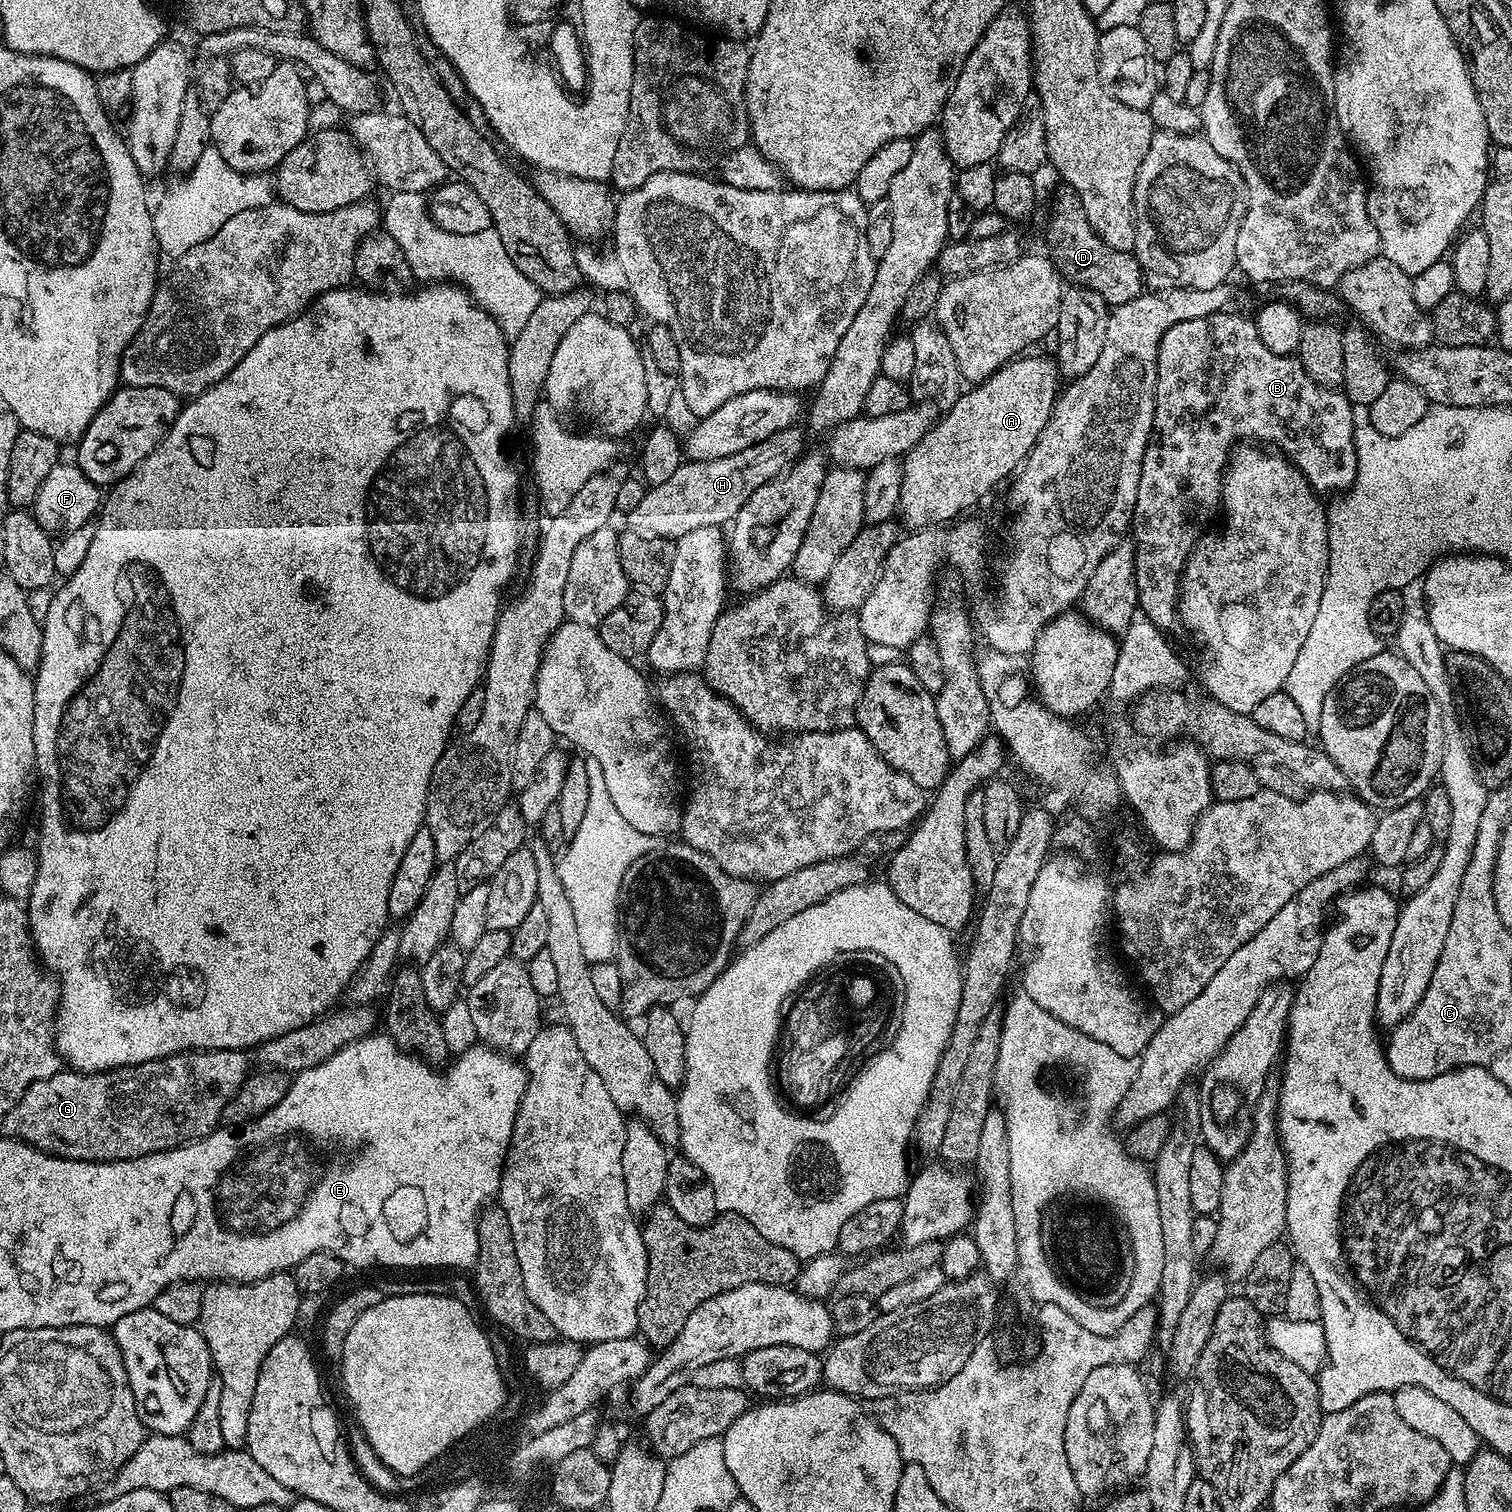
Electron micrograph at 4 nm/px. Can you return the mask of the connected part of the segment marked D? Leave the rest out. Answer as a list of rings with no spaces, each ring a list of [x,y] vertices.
[[[1061,183],[1059,187],[1056,197],[1052,200],[1052,217],[1048,220],[1047,251],[1056,271],[1069,285],[1089,288],[1094,290],[1094,294],[1102,294],[1109,306],[1138,298],[1140,293],[1145,291],[1146,285],[1135,255],[1106,246],[1106,242],[1098,238],[1094,226],[1090,226],[1086,210],[1082,210],[1082,202],[1076,191],[1066,183]]]

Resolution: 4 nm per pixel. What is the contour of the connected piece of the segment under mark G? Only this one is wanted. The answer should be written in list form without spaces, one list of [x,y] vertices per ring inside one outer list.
[[[193,1050],[176,1052],[161,1060],[142,1062],[125,1068],[111,1068],[108,1072],[77,1072],[61,1070],[50,1078],[34,1082],[22,1098],[2,1117],[3,1135],[14,1140],[25,1140],[52,1156],[86,1162],[118,1162],[142,1158],[146,1154],[182,1148],[195,1140],[204,1140],[221,1127],[224,1111],[244,1085],[244,1079],[254,1065],[247,1051]]]

